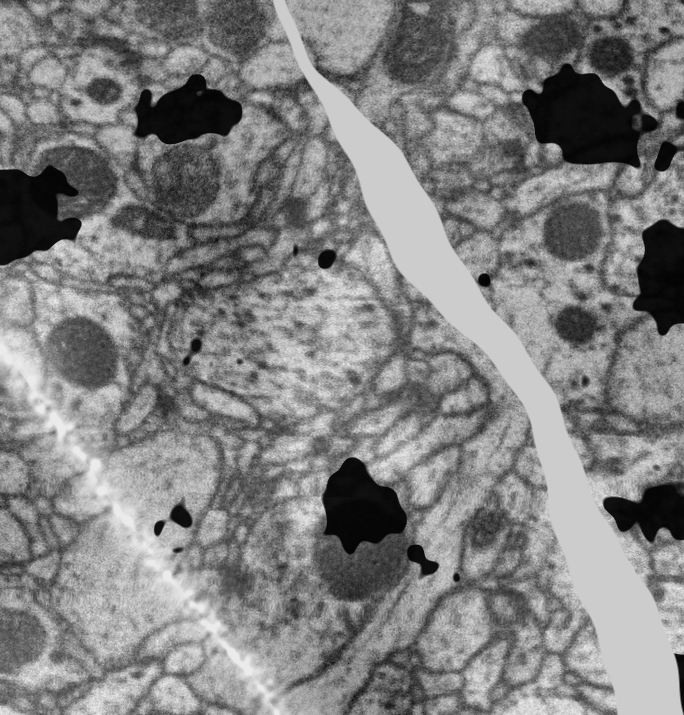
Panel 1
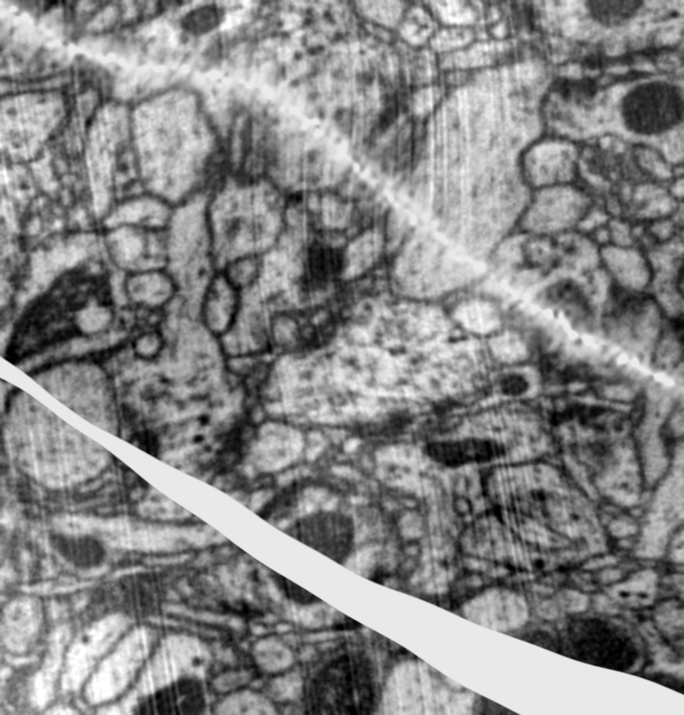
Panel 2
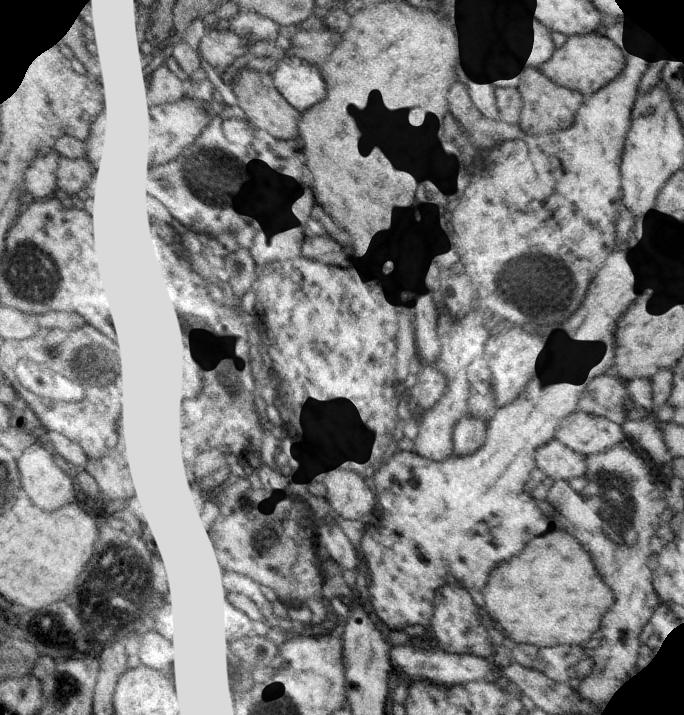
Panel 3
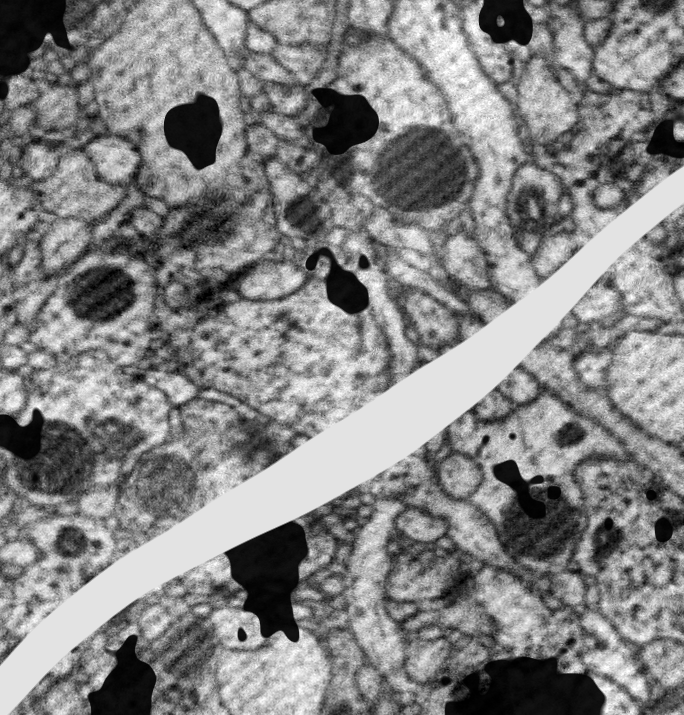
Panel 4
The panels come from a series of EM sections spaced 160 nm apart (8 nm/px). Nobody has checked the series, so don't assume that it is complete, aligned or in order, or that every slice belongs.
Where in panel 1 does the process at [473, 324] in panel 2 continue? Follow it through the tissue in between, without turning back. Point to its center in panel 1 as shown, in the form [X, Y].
[215, 400]

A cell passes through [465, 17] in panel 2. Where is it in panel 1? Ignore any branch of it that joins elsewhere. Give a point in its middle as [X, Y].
[181, 660]

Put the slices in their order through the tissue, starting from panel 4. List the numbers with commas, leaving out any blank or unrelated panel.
4, 1, 3, 2

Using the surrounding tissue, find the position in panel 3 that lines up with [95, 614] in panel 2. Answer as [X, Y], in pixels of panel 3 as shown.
[388, 702]

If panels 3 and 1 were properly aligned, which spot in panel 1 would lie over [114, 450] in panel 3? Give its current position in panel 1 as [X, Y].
[273, 140]

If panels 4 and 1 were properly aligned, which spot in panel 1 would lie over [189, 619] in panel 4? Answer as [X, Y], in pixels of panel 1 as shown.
[228, 72]

